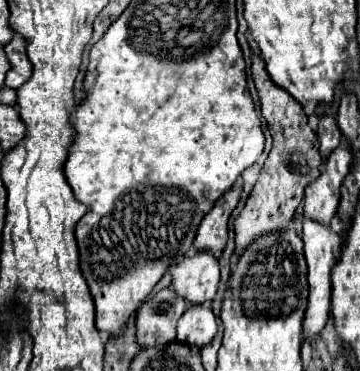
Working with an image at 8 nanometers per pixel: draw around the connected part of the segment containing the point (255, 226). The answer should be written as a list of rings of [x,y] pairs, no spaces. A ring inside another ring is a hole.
[[[252,52],[252,78],[256,84],[256,90],[260,94],[262,102],[262,116],[268,122],[268,130],[274,138],[272,150],[262,166],[262,174],[258,182],[254,184],[246,206],[238,214],[234,226],[236,226],[236,254],[244,250],[246,244],[250,244],[254,238],[258,238],[264,232],[270,230],[282,230],[290,226],[296,208],[302,202],[304,188],[318,178],[320,166],[322,166],[322,156],[320,156],[320,142],[316,132],[308,126],[308,116],[304,108],[290,98],[286,90],[280,86],[274,86],[270,76],[266,74],[266,64],[262,56]]]

